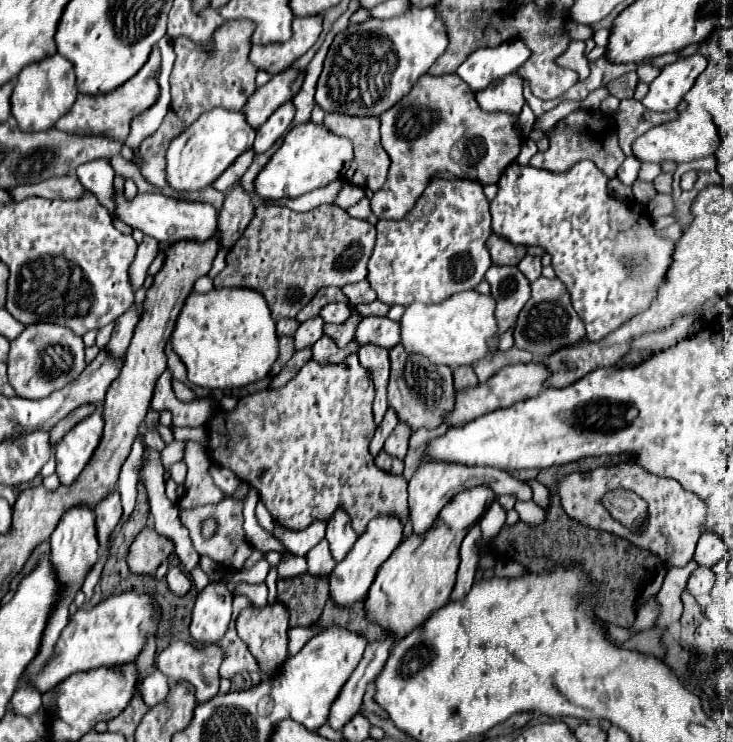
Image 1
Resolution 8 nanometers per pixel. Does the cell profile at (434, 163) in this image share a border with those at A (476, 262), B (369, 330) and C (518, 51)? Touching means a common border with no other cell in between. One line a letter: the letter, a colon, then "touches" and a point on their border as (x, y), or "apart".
A: touches (411, 206)
B: apart
C: touches (465, 82)

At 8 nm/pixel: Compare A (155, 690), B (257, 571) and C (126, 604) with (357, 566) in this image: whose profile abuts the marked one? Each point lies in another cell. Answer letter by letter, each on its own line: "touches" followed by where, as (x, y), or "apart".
A: apart
B: apart
C: apart

